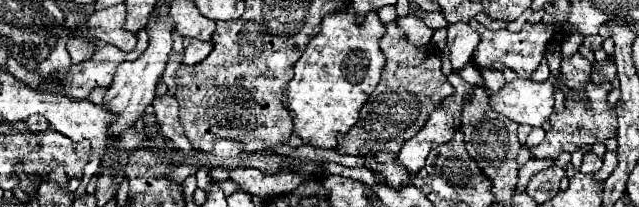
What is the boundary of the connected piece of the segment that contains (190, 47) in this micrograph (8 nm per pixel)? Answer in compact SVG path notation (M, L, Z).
M183 37L183 45L185 45L185 53L183 53L185 65L195 65L195 63L203 61L211 51L211 43L203 43L203 41L191 39L191 37Z

